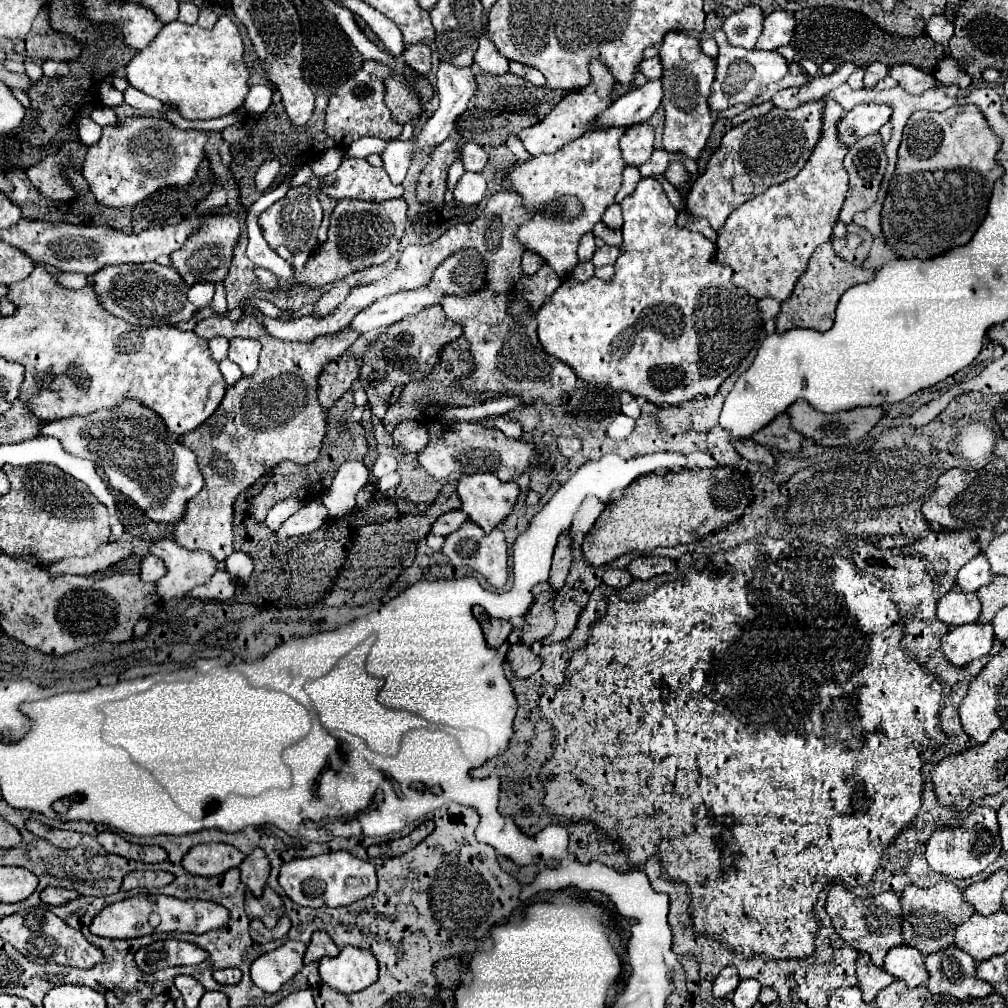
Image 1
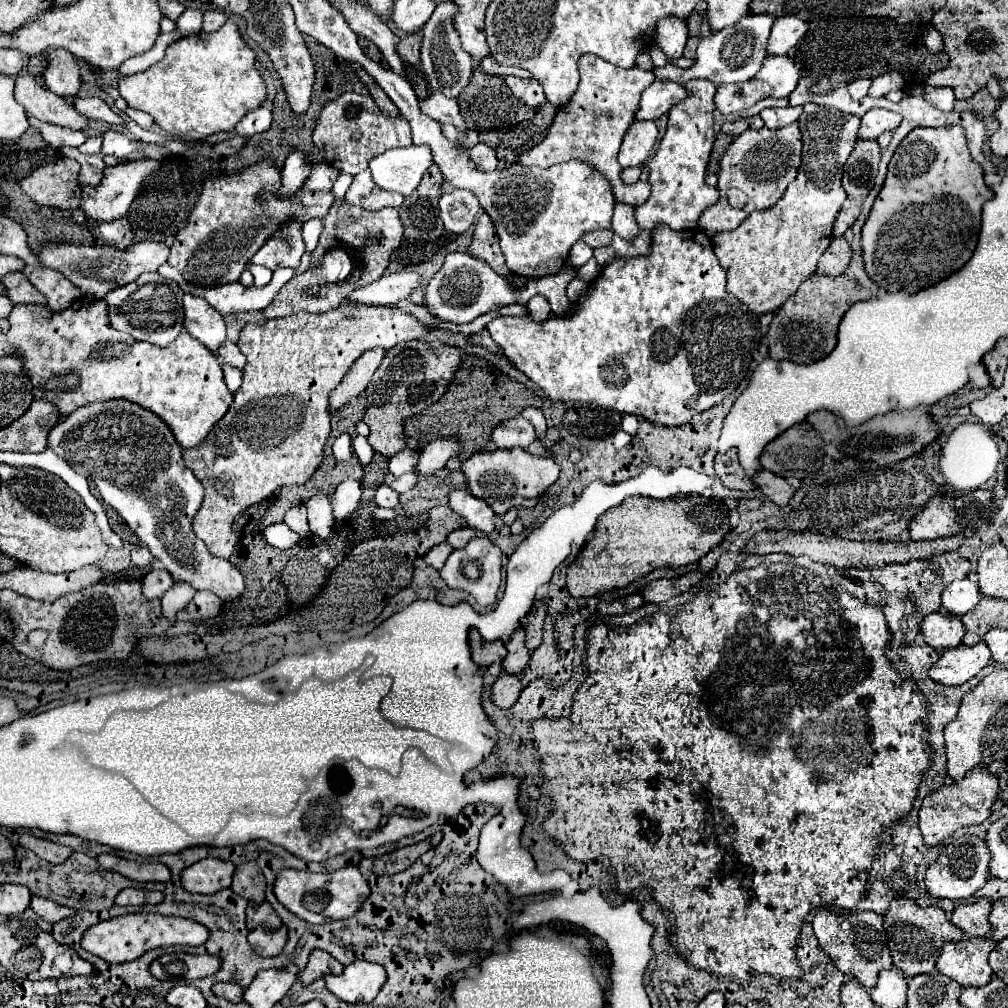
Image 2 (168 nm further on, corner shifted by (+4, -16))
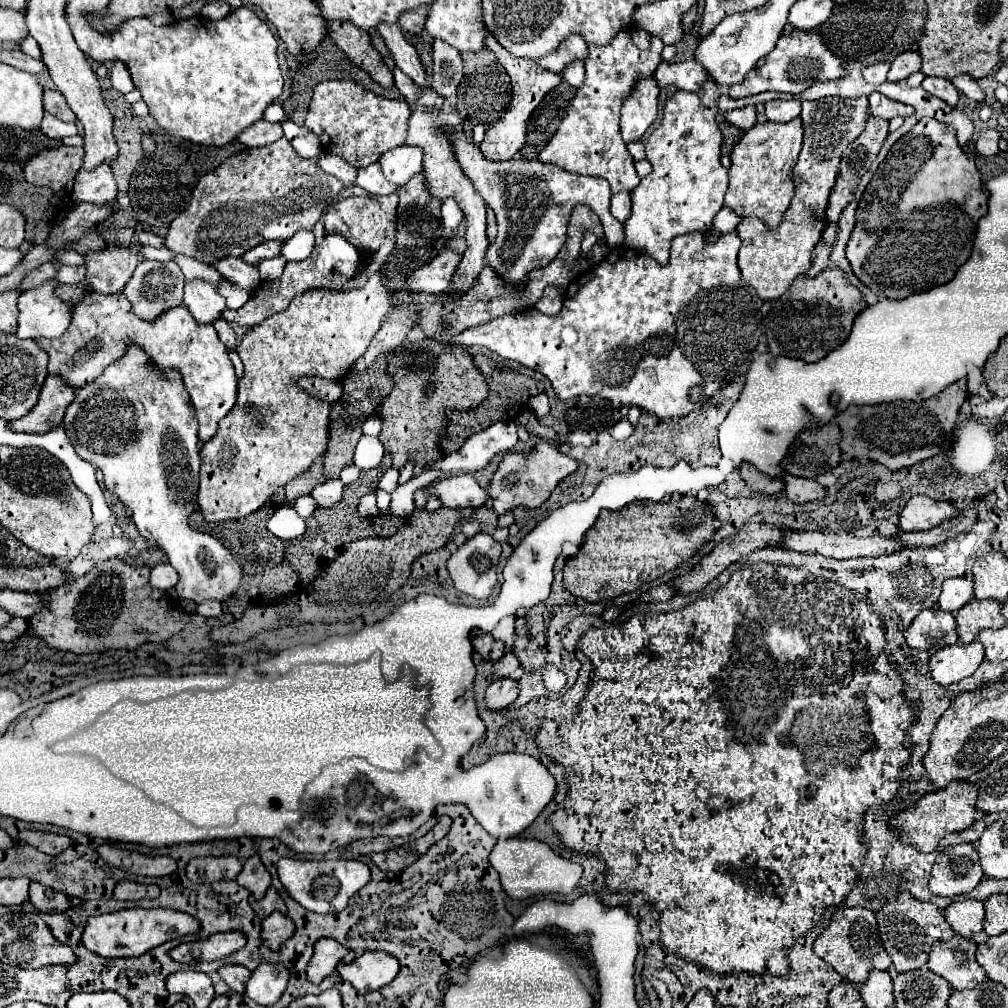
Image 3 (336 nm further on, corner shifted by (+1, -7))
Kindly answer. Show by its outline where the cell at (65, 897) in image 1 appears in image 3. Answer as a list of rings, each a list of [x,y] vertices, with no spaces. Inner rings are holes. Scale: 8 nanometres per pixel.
[[[31,883],[29,887],[29,901],[41,911],[41,913],[63,913],[73,905],[73,899],[65,893],[53,891],[45,885]]]

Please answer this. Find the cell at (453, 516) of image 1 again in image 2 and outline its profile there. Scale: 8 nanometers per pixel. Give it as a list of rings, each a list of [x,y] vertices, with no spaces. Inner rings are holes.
[[[460,528],[460,530],[454,530],[452,534],[448,534],[448,540],[446,542],[452,548],[464,548],[472,536],[476,536],[476,532],[472,528]]]

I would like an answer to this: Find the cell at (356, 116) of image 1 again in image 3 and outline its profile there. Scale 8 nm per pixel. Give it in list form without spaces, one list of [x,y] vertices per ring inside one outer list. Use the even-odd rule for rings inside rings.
[[[323,81],[313,91],[305,125],[321,139],[325,151],[343,157],[353,167],[367,167],[385,151],[403,145],[409,117],[407,101],[379,97],[355,81]]]

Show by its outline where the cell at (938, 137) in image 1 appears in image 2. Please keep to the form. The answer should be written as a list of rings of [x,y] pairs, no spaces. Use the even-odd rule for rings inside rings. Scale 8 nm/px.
[[[962,126],[912,130],[896,148],[888,164],[884,188],[862,228],[866,272],[884,290],[906,290],[912,294],[948,278],[970,260],[980,234],[982,204],[992,196],[994,192],[984,184],[984,168],[970,156]]]

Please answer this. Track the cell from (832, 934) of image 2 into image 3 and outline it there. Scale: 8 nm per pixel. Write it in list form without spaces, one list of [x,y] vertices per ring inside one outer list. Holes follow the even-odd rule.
[[[845,907],[837,909],[829,927],[815,939],[813,951],[817,957],[821,957],[825,963],[829,963],[843,979],[855,985],[863,985],[867,981],[867,975],[871,969],[889,969],[891,959],[883,951],[877,921],[871,911],[865,907]]]

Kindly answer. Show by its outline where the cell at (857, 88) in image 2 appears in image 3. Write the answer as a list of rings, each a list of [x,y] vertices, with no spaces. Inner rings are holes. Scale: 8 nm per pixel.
[[[877,63],[877,65],[867,67],[863,71],[863,77],[871,85],[881,85],[883,81],[887,81],[887,71],[889,71],[889,63]]]

